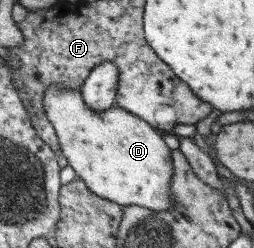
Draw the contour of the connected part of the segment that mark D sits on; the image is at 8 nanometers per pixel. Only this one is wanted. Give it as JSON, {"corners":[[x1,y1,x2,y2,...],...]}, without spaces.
{"corners":[[51,85,46,90,43,105,45,105,45,115,58,138,63,164,71,166,77,178,86,182,89,190,123,207,137,205,159,212,174,207,174,195,170,193,170,182,175,170,171,161,172,150,163,141,160,132,151,128,141,118,129,114,127,110,121,110,119,106,114,106,105,112,89,110,83,102,80,89]]}

